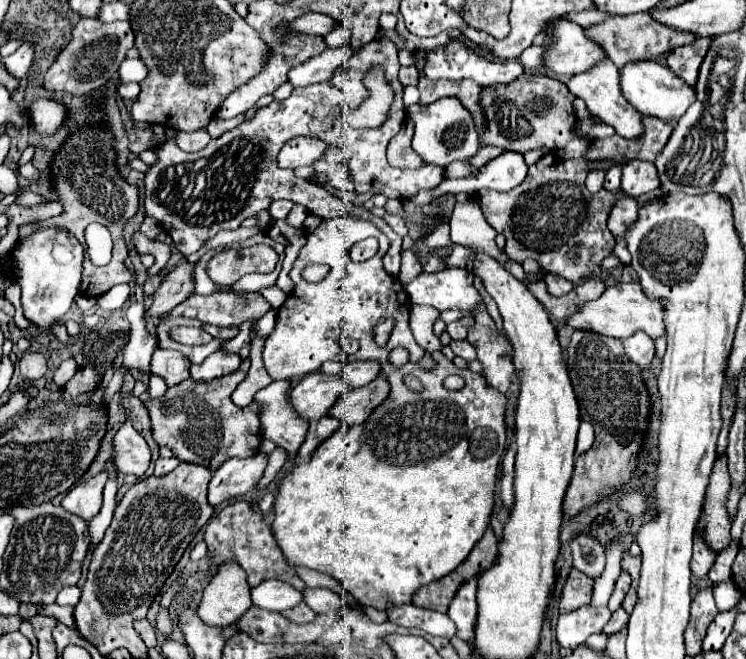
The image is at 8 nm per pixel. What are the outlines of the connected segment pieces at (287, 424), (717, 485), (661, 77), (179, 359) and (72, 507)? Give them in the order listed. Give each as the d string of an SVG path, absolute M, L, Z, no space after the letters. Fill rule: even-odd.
M272 381L268 387L260 389L254 397L262 403L262 433L266 439L274 441L276 447L286 451L286 461L298 459L298 447L302 445L308 421L300 419L288 403L288 381Z
M720 457L710 475L710 487L706 489L706 501L698 523L698 531L704 535L706 543L710 543L716 553L730 543L730 519L724 507L728 491L730 475L726 467L726 457Z
M648 59L626 63L624 67L620 67L620 87L626 101L634 105L642 115L652 115L670 123L678 121L694 101L694 87L686 85L680 77L668 71L668 67Z
M156 349L152 355L152 373L162 377L168 387L182 383L184 379L190 377L190 361L182 357L180 351L172 349ZM186 365L186 369L184 369Z
M102 471L96 477L92 477L86 483L74 485L68 495L62 501L62 507L70 511L72 515L82 517L84 521L90 521L94 515L98 515L102 507L102 489L104 483L108 481L108 473Z

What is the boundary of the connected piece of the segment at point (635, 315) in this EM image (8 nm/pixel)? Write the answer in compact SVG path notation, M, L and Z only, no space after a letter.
M636 281L616 283L616 285L608 287L602 293L602 297L588 301L588 303L580 303L576 313L570 315L570 319L566 323L578 331L594 331L594 333L614 337L614 339L626 339L626 337L634 335L636 331L644 331L652 339L658 339L660 335L666 333L664 323L662 323L662 303L646 299L642 287Z

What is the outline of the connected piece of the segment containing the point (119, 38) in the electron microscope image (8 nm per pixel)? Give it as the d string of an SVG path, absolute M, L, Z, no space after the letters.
M84 17L72 29L70 43L58 53L58 57L46 71L44 89L54 93L70 93L76 97L96 91L118 73L118 67L126 59L126 51L130 47L134 47L134 31L128 21L100 23L98 19Z

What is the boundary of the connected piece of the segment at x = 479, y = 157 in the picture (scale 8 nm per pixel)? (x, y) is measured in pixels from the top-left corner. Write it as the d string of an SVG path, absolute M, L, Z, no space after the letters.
M484 145L484 147L480 147L480 151L472 157L472 165L474 167L484 167L484 163L486 161L490 161L490 159L496 159L498 155L502 155L502 153L506 153L506 151L502 151L500 147L490 147L490 145Z

